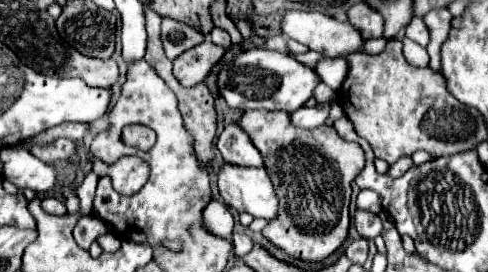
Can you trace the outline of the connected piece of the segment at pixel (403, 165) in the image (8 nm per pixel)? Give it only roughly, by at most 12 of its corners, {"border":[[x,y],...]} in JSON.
{"border":[[410,157],[398,159],[390,165],[388,175],[400,177],[412,167]]}

